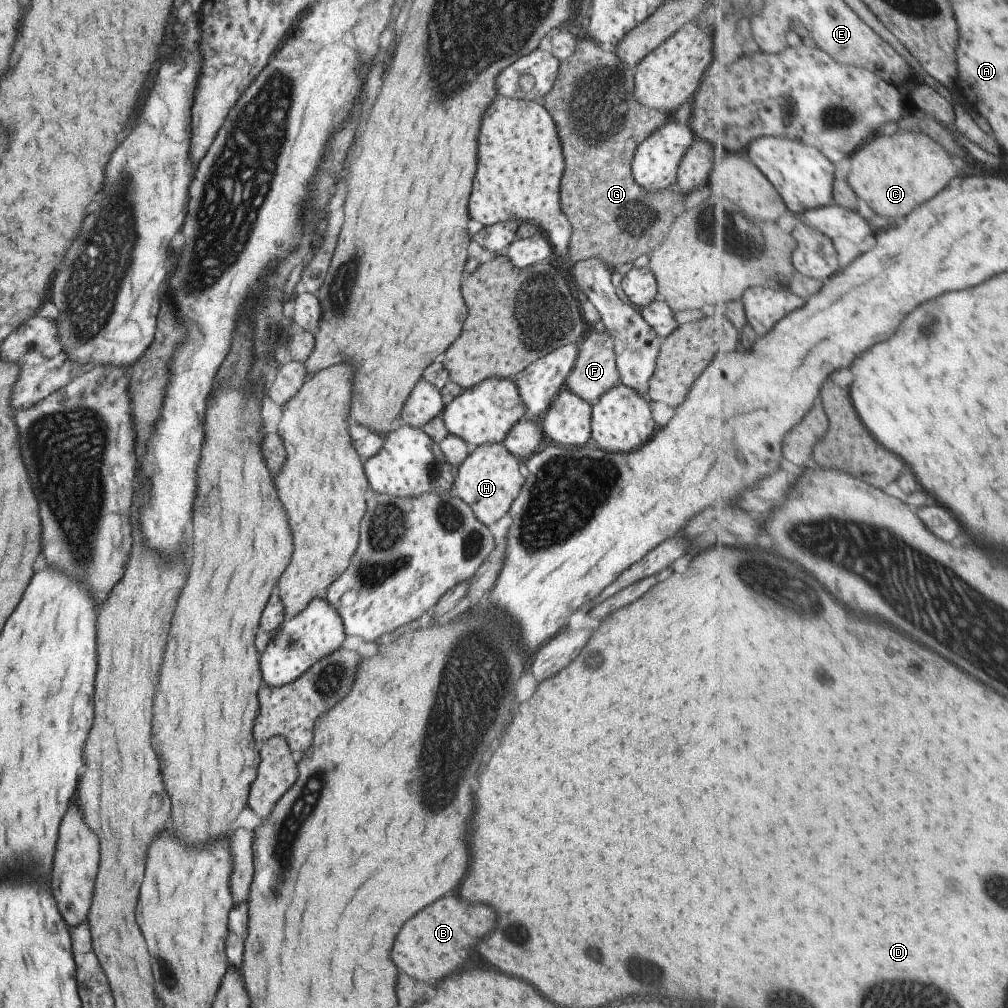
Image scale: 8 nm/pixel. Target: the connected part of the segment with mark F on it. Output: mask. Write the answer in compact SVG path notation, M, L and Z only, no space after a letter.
M592 331L587 336L582 337L577 343L577 356L575 357L573 368L569 371L564 382L564 387L587 401L594 402L609 388L613 388L619 380L619 375L615 364L613 343L611 337L606 333L597 334Z

